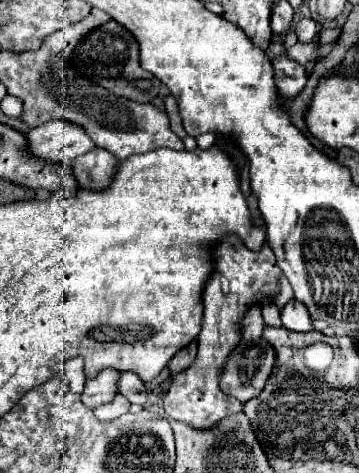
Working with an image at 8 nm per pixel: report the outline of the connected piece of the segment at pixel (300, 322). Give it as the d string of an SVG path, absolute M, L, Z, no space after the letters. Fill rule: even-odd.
M288 301L282 307L282 325L290 331L310 331L312 319L308 315L308 309L300 301Z

